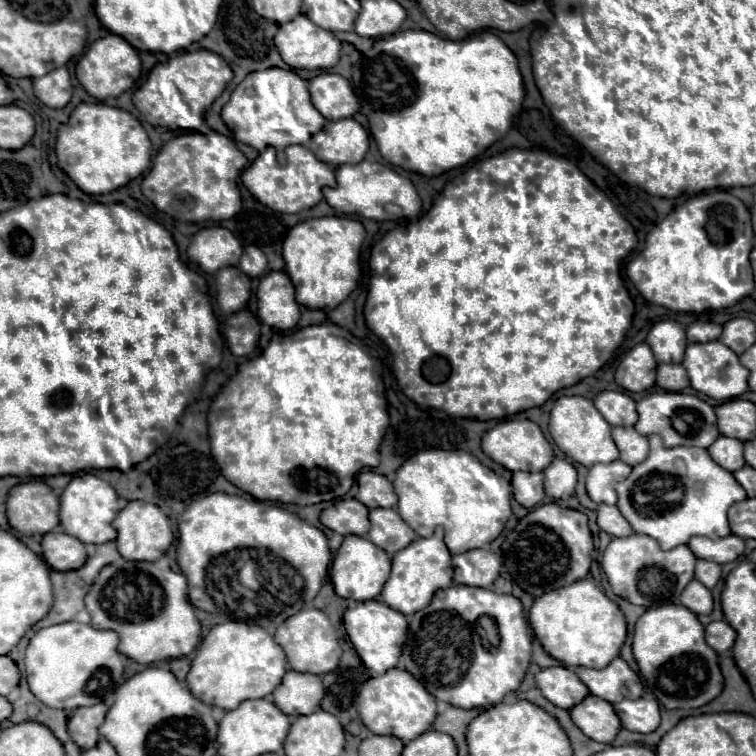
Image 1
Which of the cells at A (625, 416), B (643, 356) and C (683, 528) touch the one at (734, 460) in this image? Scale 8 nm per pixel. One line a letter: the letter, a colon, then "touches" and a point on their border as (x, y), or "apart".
A: apart
B: apart
C: touches (717, 462)

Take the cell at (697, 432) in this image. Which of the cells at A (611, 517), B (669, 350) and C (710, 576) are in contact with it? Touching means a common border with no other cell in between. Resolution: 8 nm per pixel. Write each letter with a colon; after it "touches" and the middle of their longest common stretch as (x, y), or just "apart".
A: apart
B: apart
C: apart

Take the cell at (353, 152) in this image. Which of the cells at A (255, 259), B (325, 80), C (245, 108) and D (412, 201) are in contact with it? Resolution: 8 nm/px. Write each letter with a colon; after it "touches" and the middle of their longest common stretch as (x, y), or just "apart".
A: apart
B: touches (339, 119)
C: touches (317, 131)
D: touches (350, 163)

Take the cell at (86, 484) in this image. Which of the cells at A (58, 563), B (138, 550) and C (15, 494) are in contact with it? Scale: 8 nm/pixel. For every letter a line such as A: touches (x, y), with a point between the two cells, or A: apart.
A: touches (75, 537)
B: touches (115, 528)
C: touches (58, 500)

